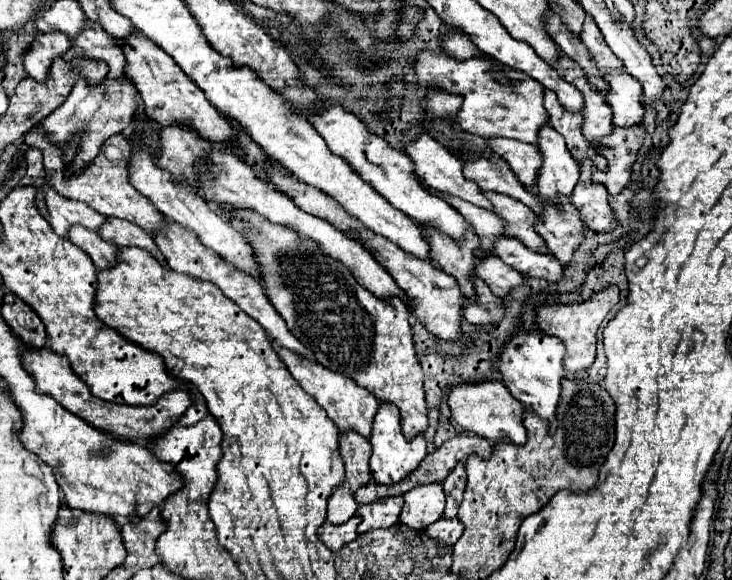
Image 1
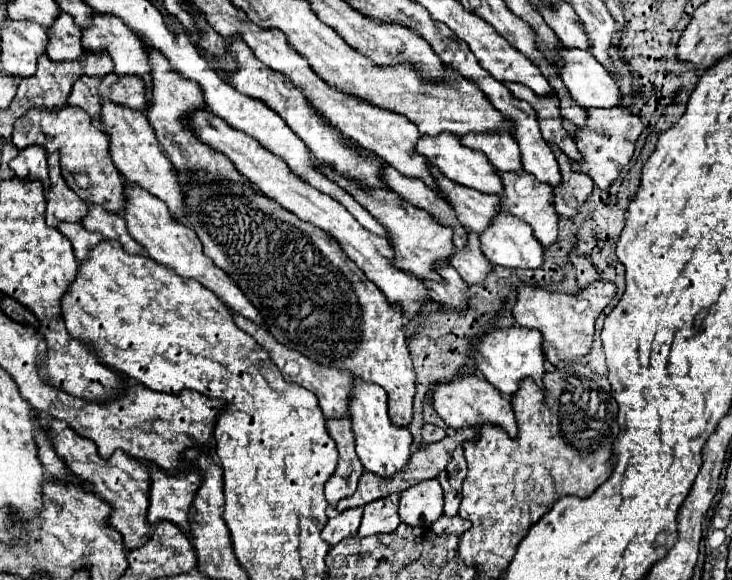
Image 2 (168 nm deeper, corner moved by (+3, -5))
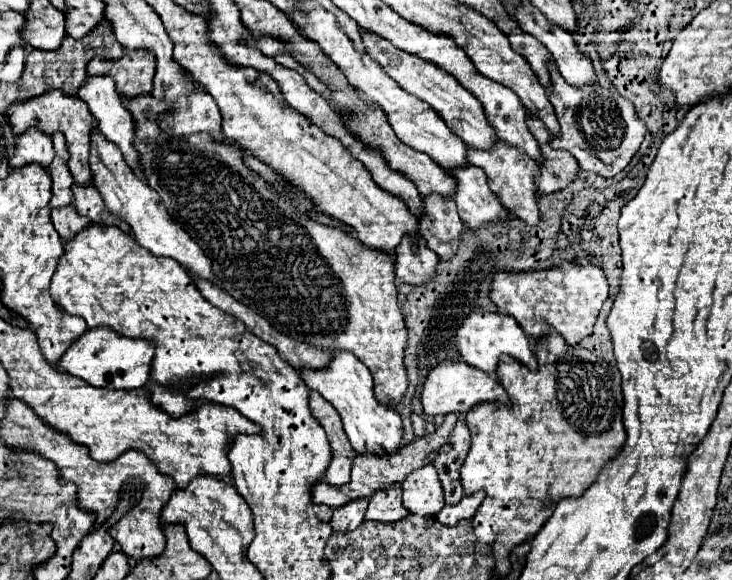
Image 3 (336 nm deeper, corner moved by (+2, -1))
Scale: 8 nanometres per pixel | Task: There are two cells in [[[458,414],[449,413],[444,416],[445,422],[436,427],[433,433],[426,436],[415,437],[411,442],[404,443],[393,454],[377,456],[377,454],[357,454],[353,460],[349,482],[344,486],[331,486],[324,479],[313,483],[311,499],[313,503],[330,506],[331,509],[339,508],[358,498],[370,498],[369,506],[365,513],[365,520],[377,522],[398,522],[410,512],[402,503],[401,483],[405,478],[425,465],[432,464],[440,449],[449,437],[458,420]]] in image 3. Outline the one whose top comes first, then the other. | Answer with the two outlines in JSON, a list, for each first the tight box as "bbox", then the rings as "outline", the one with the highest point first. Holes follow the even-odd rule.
[{"bbox":[311,413,458,509],"outline":[[[455,413],[446,414],[444,416],[445,422],[436,427],[433,433],[415,437],[408,444],[404,443],[393,454],[384,456],[377,456],[377,454],[370,453],[357,454],[353,460],[349,482],[345,483],[344,486],[331,486],[324,479],[313,483],[313,487],[311,488],[311,499],[313,499],[313,503],[330,506],[331,509],[335,509],[358,498],[370,498],[378,490],[384,490],[384,488],[392,486],[392,484],[403,483],[405,478],[409,474],[412,474],[413,471],[423,468],[425,465],[432,464],[437,454],[440,453],[442,446],[449,441],[450,434],[455,427],[458,417],[458,414]]]},{"bbox":[365,483,410,522],"outline":[[[401,483],[387,486],[370,496],[369,506],[365,513],[365,520],[377,522],[398,522],[410,512],[402,503]]]}]

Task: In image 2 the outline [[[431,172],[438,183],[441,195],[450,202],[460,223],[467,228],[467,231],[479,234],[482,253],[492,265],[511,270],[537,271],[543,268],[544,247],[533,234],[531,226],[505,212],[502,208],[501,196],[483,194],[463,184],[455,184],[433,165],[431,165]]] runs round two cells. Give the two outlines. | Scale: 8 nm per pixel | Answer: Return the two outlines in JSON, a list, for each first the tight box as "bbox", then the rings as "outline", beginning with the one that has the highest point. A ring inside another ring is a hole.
[{"bbox":[431,165,503,234],"outline":[[[433,165],[431,172],[438,183],[441,195],[450,202],[456,217],[467,231],[483,234],[494,217],[503,210],[501,196],[483,194],[463,184],[455,184]]]},{"bbox":[479,210,544,271],"outline":[[[501,210],[492,220],[491,225],[479,235],[480,245],[484,257],[492,265],[506,269],[525,269],[528,271],[542,269],[544,265],[544,247],[540,245],[531,226],[515,218],[512,214]]]}]

